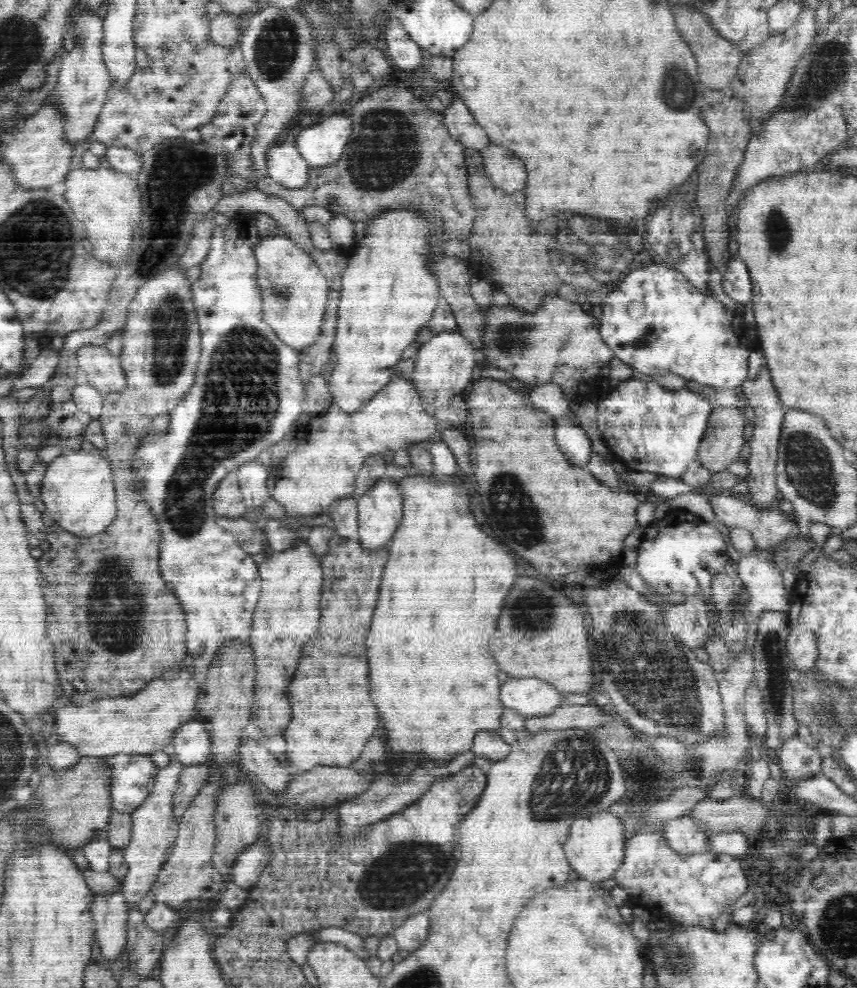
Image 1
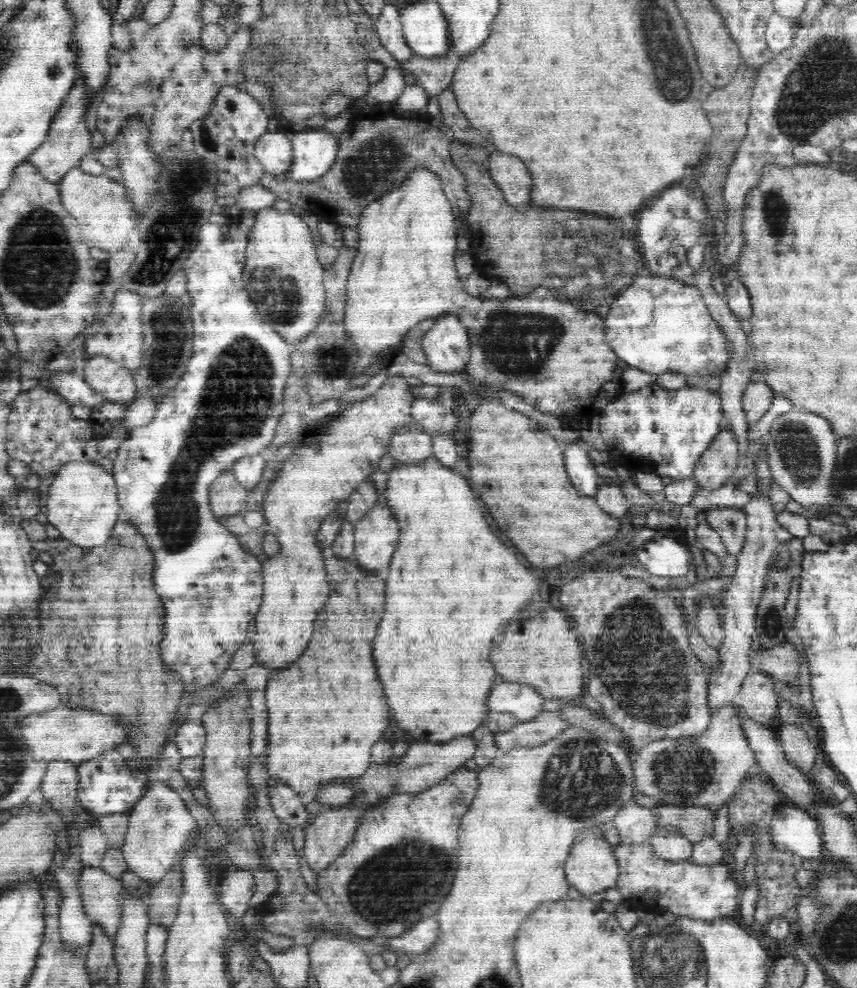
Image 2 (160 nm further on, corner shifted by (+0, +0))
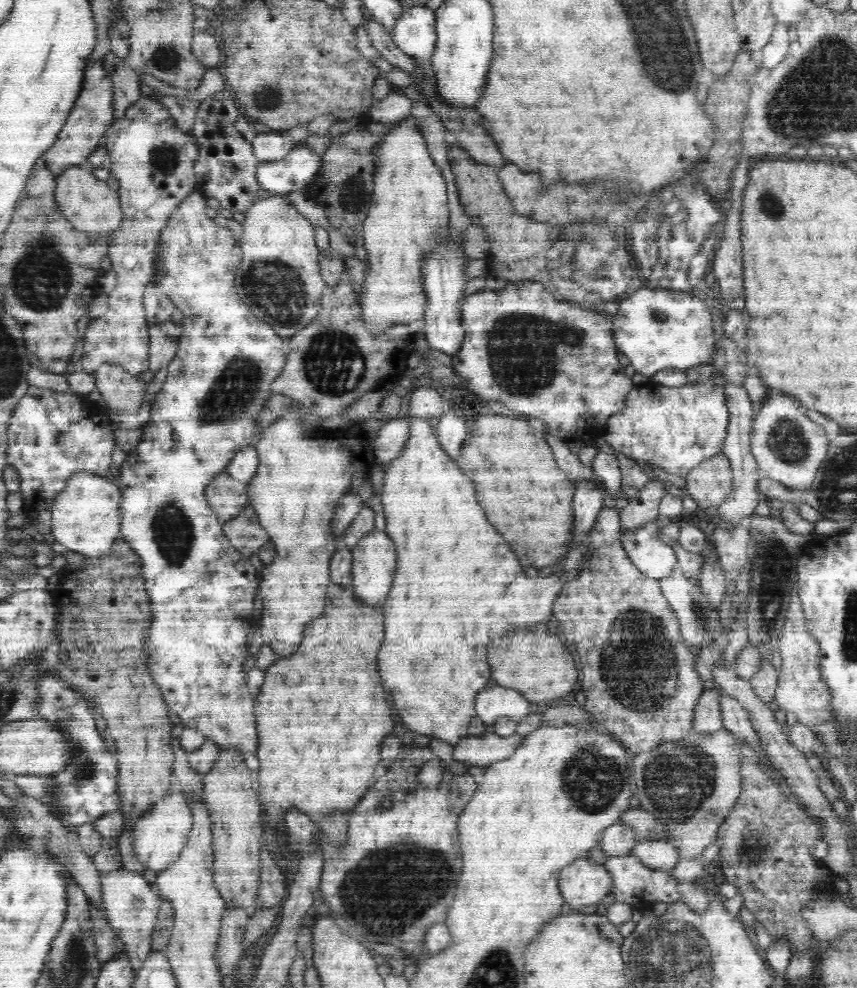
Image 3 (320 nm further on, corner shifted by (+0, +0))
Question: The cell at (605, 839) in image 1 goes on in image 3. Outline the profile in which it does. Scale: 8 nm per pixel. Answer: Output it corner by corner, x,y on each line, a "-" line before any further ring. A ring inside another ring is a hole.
579,857
576,862
566,865
561,870
558,884
566,906
580,911
584,906
601,904
601,900
611,892
613,879
605,866
602,868
600,864
594,864
594,862
588,862
586,858

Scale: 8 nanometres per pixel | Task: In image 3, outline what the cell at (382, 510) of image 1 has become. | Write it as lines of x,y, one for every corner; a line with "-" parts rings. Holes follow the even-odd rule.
376,528
364,534
353,551
352,589
358,588
362,600
386,602
386,592
394,578
394,542

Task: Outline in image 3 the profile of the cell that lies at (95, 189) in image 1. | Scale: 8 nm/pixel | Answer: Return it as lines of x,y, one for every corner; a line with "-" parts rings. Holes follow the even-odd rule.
83,166
68,167
56,176
55,200
62,214
90,240
106,236
112,240
112,234
122,228
124,216
119,203
119,191
110,189
107,181
98,180
92,171

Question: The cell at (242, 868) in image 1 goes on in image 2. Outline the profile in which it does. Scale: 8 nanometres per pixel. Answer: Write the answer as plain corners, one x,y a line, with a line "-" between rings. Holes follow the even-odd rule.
230,870
218,886
218,897
223,910
228,914
231,924
236,929
235,920
242,918
251,908
250,899
254,894
255,880
249,870

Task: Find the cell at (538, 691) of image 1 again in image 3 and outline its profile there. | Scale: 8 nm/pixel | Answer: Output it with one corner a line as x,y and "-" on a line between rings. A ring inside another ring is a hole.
495,685
482,689
475,700
475,711
482,722
492,724
501,717
510,717
517,723
528,716
531,702
514,688

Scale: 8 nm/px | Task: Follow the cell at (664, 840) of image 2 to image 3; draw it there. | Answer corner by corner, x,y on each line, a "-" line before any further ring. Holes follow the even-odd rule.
667,839
637,842
630,853
634,853
642,864
652,869
673,869
680,860
680,849

